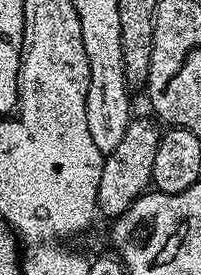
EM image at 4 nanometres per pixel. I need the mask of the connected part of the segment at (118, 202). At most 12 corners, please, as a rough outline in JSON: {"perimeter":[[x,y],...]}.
{"perimeter":[[130,119],[104,153],[97,211],[122,216],[150,191],[162,129]]}

